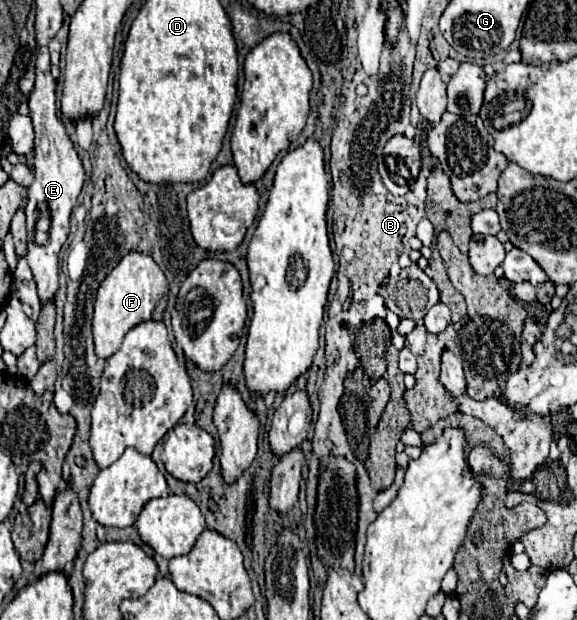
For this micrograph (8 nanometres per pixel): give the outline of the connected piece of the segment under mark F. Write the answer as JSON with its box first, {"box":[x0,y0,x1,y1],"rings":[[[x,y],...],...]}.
{"box":[93,251,169,359],"rings":[[[131,251],[119,265],[105,277],[95,297],[95,317],[93,317],[93,335],[95,335],[95,353],[101,359],[109,359],[121,347],[123,337],[129,329],[143,321],[161,321],[167,307],[169,283],[159,265],[145,253]]]}

